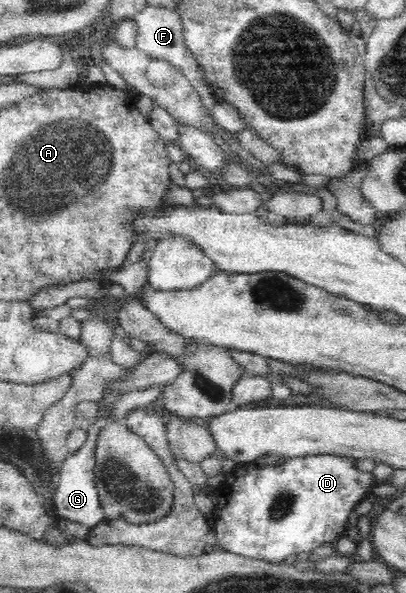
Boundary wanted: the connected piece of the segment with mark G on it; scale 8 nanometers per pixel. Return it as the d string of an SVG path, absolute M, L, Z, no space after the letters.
M108 389L103 391L102 396L97 401L97 404L101 406L101 415L86 431L86 442L84 446L78 452L69 455L64 460L62 470L60 470L60 474L58 475L56 494L54 494L53 498L53 506L58 518L66 518L70 523L80 523L90 528L106 519L104 507L100 505L100 499L98 498L96 473L94 473L94 468L96 468L96 440L98 440L100 432L108 424L116 421L114 419L114 412L116 412L116 404L122 400L122 395L122 391L108 391Z

